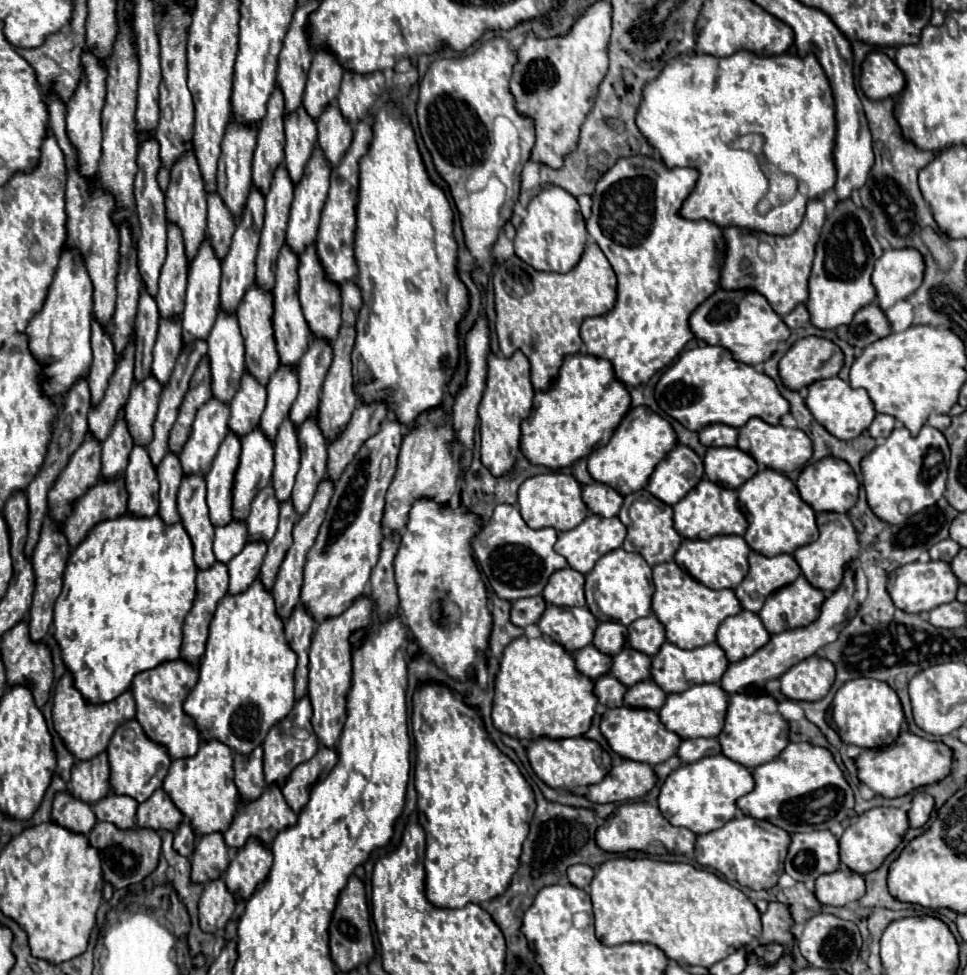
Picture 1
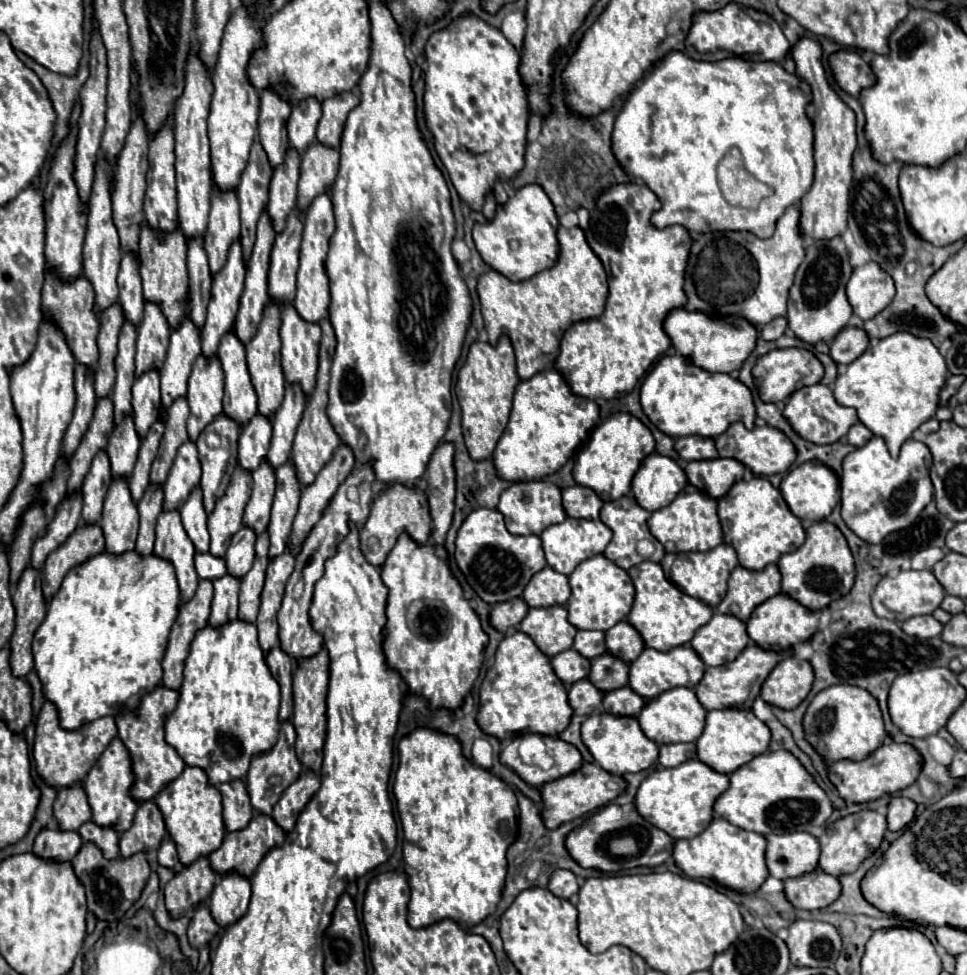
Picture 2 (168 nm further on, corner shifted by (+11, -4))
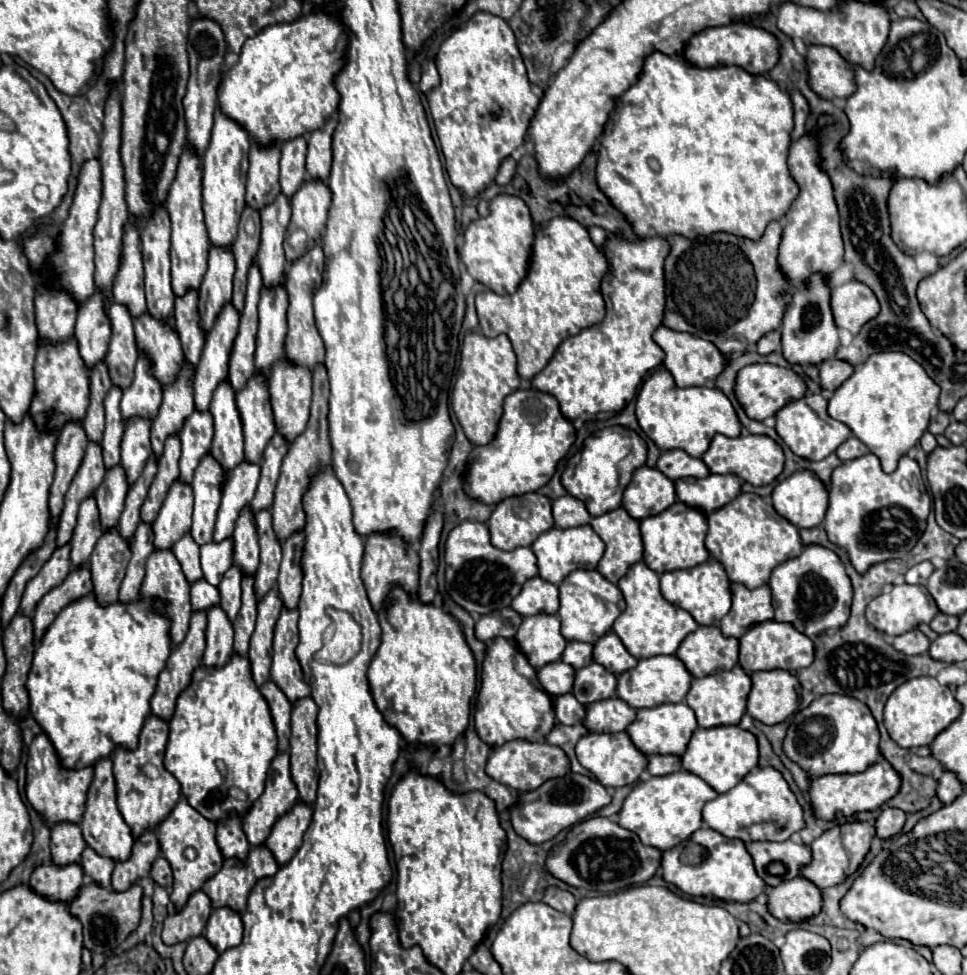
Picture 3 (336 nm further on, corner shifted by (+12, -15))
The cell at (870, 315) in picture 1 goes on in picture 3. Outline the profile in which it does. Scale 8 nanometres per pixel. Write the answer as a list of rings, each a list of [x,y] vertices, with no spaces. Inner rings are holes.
[[[830,358],[820,364],[820,384],[824,390],[834,392],[846,378],[850,378],[854,372],[852,364],[846,364],[846,360]]]

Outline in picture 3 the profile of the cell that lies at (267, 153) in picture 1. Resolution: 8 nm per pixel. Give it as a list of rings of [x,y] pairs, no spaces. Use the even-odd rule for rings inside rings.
[[[246,206],[240,218],[238,236],[232,244],[232,252],[236,258],[236,274],[234,274],[234,296],[232,304],[240,312],[244,308],[244,296],[246,296],[246,276],[248,268],[258,252],[258,240],[260,240],[260,212]]]

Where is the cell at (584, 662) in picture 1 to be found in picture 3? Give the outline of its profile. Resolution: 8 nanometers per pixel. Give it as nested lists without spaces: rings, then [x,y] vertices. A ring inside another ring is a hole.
[[[558,660],[552,664],[546,664],[542,668],[538,668],[538,682],[542,684],[542,688],[550,694],[550,696],[562,696],[572,692],[574,686],[574,668],[570,668],[570,664]]]

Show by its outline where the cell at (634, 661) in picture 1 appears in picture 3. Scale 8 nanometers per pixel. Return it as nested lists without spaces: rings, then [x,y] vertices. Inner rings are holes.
[[[588,664],[576,672],[576,682],[572,694],[578,698],[580,704],[592,704],[596,700],[606,700],[616,696],[616,676],[606,672],[600,664]]]

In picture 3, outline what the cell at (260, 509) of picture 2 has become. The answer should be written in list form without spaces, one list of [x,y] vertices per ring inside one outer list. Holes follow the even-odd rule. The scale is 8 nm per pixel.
[[[250,506],[242,508],[238,524],[234,528],[234,564],[238,564],[244,574],[254,574],[258,568],[258,530],[254,528],[254,512]]]

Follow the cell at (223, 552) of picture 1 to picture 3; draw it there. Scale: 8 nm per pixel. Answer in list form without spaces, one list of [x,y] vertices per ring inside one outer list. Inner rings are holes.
[[[204,578],[192,582],[192,608],[194,610],[208,610],[210,606],[220,602],[218,586],[212,586]]]

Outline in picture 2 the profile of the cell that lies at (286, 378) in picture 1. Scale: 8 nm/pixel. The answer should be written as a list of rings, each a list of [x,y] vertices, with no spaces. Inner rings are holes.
[[[255,415],[239,435],[239,467],[245,471],[255,471],[269,451],[271,441],[271,421],[263,415]]]

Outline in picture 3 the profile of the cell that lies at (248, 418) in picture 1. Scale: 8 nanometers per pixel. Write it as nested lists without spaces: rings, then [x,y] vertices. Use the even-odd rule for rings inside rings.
[[[210,452],[200,460],[194,480],[194,518],[190,534],[202,546],[212,540],[218,500],[222,498],[222,468],[214,464],[214,456]]]

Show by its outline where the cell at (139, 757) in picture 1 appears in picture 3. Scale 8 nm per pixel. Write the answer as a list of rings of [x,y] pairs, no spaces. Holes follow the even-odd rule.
[[[102,758],[96,766],[94,766],[94,780],[90,784],[90,792],[88,792],[88,800],[86,800],[86,810],[84,810],[84,818],[82,818],[82,834],[84,840],[90,848],[94,848],[98,854],[108,856],[112,860],[126,860],[130,856],[132,844],[134,844],[134,836],[130,826],[124,822],[118,804],[116,804],[116,780],[114,780],[114,772],[112,772],[112,758]]]

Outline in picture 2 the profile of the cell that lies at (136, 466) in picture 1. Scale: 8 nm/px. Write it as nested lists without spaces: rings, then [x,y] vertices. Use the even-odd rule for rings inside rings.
[[[113,481],[113,485],[109,487],[103,507],[101,529],[105,537],[105,553],[123,555],[135,549],[139,513],[127,489],[127,481]]]

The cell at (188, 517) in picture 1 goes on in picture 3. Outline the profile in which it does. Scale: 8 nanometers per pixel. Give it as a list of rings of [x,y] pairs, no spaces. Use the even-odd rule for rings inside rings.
[[[170,548],[166,550],[154,550],[150,556],[148,556],[148,562],[146,562],[146,576],[144,576],[144,582],[142,582],[142,596],[150,598],[160,598],[160,602],[156,602],[156,610],[162,614],[162,600],[168,602],[166,606],[166,616],[172,620],[172,626],[170,626],[170,636],[172,636],[172,642],[174,644],[180,644],[188,632],[188,624],[190,624],[190,616],[192,616],[192,604],[190,604],[190,582],[186,580],[184,572],[182,572],[182,566],[178,564],[178,558],[174,556],[174,552]]]

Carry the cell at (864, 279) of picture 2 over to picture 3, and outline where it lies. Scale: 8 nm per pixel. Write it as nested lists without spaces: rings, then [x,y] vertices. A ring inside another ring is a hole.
[[[850,280],[832,288],[832,312],[838,328],[858,334],[862,324],[868,324],[874,316],[878,316],[878,298],[870,286]]]

